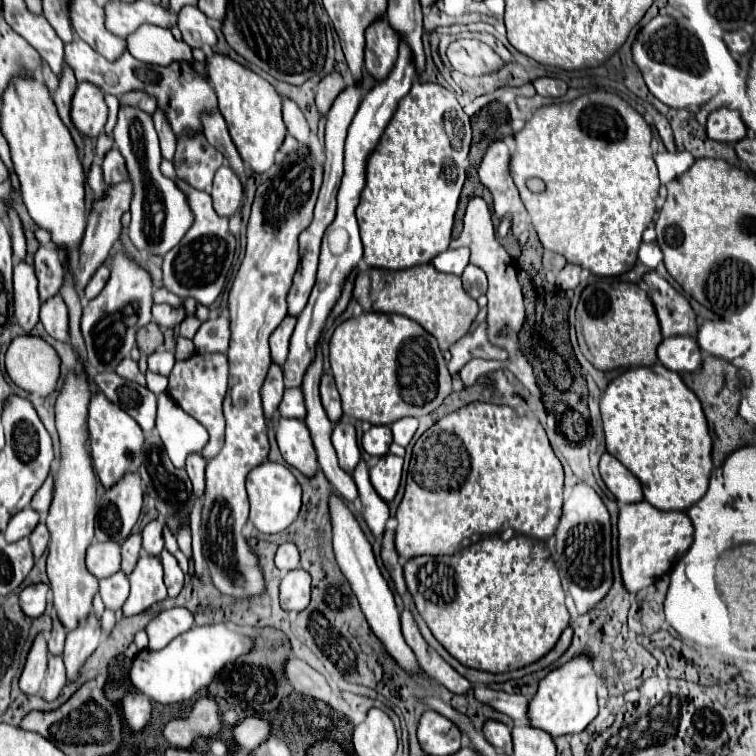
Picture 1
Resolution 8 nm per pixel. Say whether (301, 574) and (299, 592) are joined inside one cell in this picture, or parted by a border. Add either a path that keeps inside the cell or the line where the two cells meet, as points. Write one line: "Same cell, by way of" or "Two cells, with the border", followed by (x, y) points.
Same cell, by way of (300, 583)

